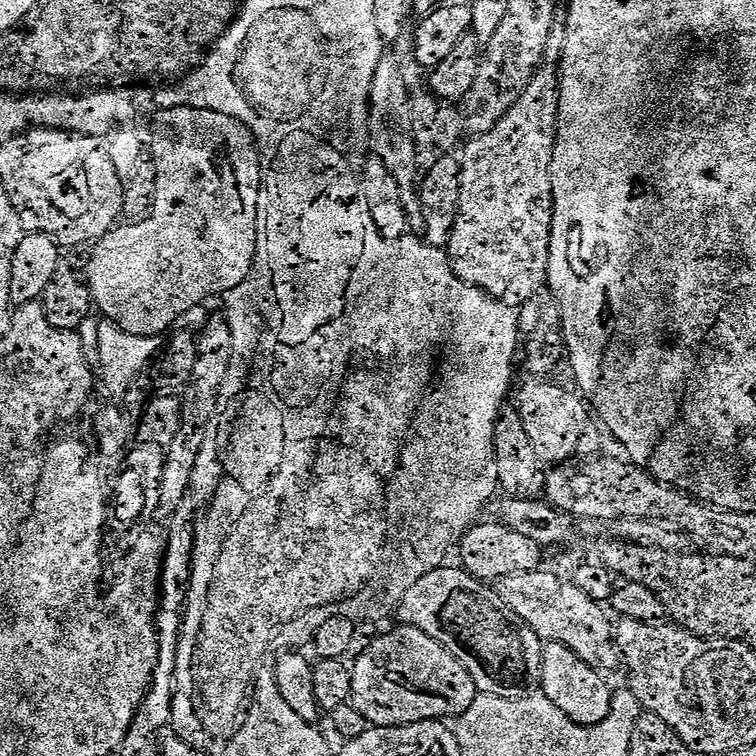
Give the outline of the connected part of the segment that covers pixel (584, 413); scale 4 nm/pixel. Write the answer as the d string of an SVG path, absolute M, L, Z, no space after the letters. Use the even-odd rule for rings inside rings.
M528 378L525 381L520 389L515 389L514 407L522 418L522 426L526 426L526 438L530 438L530 446L534 446L536 457L548 466L563 464L579 457L576 455L584 439L592 432L592 420L594 424L589 405L575 391L567 392L562 385L551 384L551 379Z

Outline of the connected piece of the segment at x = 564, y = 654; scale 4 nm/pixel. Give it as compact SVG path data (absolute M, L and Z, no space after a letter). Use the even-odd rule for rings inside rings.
M551 642L544 644L539 687L544 696L550 698L562 714L566 714L566 718L587 728L606 719L612 709L614 695L613 689L608 689L607 682L590 665L588 660L578 658L578 654L566 646Z

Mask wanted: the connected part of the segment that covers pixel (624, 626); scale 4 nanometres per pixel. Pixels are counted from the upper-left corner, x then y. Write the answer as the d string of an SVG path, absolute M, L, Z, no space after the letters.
M624 620L614 628L614 641L620 647L620 656L624 659L624 668L628 671L627 691L638 698L641 709L647 715L662 718L670 730L679 736L682 734L682 726L686 726L688 721L688 704L684 704L684 699L688 696L688 671L692 669L692 664L700 660L700 652L708 648L708 639L706 636L696 636L692 632L687 632L675 622L668 624L647 624L644 620Z

